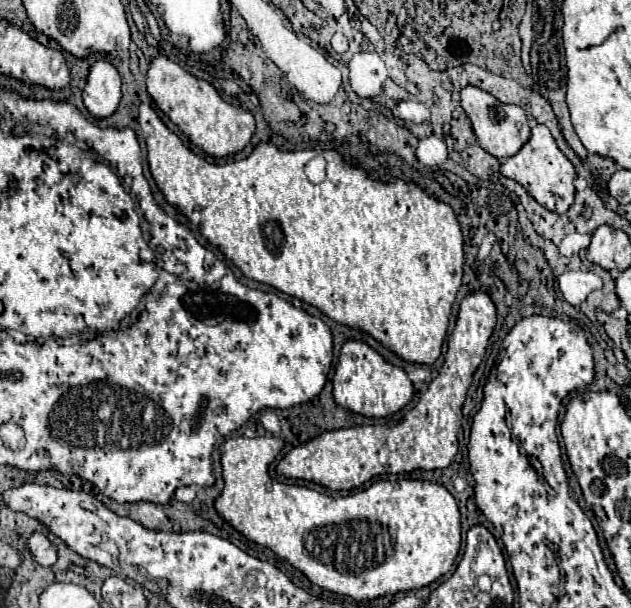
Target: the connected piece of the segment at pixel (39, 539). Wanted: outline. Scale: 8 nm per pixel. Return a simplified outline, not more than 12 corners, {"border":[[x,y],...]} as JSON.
{"border":[[44,534],[26,542],[38,566],[56,562],[56,548]]}

